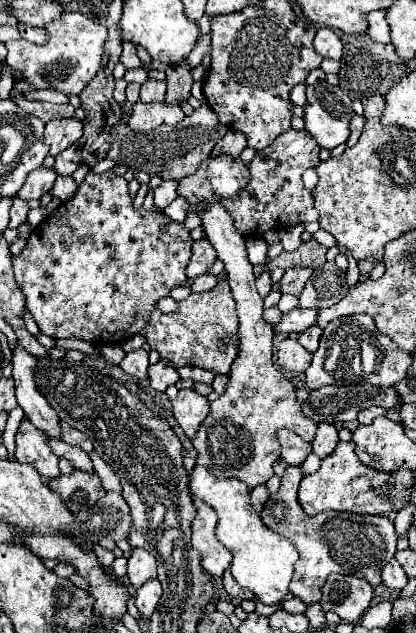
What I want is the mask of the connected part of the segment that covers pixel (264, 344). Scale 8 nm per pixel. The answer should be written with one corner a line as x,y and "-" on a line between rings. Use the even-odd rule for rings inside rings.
220,203
208,205
206,211
200,211
200,217
208,241
216,249
218,259
224,263
236,301
236,313
240,319
240,357
228,375
226,393
210,403
210,413
192,439
192,445
198,451
196,463
212,471
212,475
234,477
244,481
248,487
256,487
264,485
274,475
272,465
280,459
280,443
276,437
278,431
290,429
304,441
312,441
318,425
304,417
294,385
282,375
280,367
272,359
274,331
262,317
262,297
254,285
252,263
248,261
244,237
236,233
232,217

